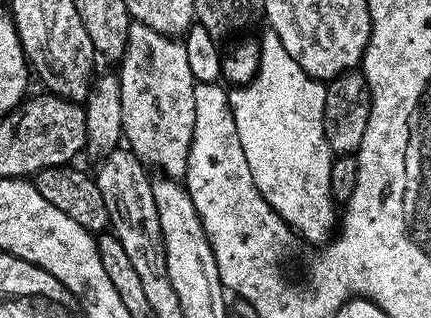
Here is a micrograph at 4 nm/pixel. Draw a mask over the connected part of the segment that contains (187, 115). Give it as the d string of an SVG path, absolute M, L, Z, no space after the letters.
M131 22L128 45L120 56L122 71L117 72L122 134L129 150L143 163L159 167L162 170L159 172L177 180L186 173L196 121L195 79L185 47L185 42L177 38L162 35L143 23Z

